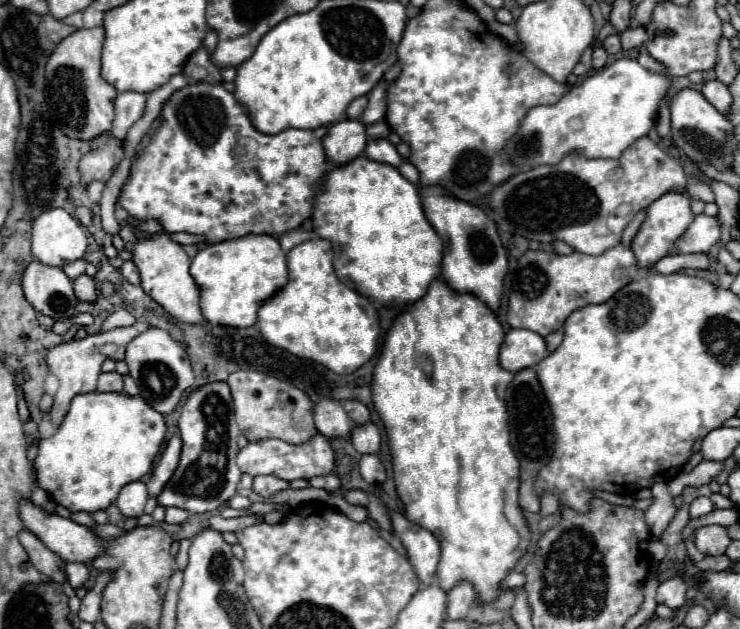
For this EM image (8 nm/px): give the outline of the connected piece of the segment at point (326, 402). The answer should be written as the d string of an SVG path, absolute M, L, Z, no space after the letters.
M318 398L314 402L314 424L320 434L328 438L348 438L350 436L350 418L340 402L330 398Z

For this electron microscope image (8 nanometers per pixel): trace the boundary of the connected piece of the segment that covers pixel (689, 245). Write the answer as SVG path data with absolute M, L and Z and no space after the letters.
M696 216L688 230L678 240L678 250L684 254L708 252L720 240L720 224L710 216Z

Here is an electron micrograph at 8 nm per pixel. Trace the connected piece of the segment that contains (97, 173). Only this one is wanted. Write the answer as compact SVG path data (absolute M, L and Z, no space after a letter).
M112 136L100 148L86 152L78 162L82 186L88 188L96 180L106 184L114 174L114 168L122 162L122 158L124 158L124 140Z

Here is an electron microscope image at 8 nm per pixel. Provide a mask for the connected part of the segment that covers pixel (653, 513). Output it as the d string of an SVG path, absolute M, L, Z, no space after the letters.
M654 484L652 486L652 494L654 494L654 502L652 506L646 510L646 524L650 528L652 538L660 538L664 528L670 524L670 520L674 518L676 506L674 506L674 498L670 496L666 484Z

